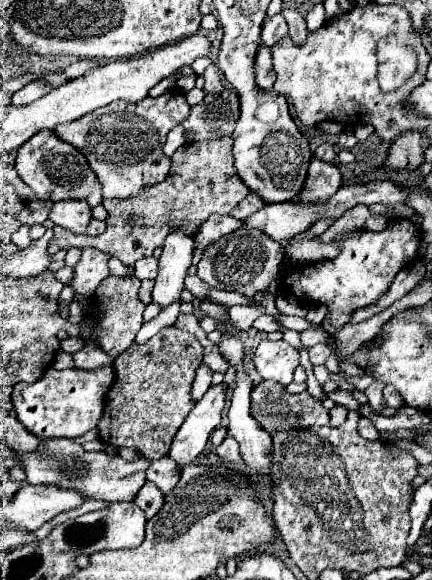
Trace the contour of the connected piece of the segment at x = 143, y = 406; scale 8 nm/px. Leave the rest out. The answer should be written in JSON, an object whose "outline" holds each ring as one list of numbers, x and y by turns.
{"outline":[[177,327,161,329,147,343,133,343,117,355,113,361,115,381,105,397,105,411,97,425,101,439,113,447,139,447,149,459,165,457,173,435,193,409,189,391,201,359,201,343]]}

